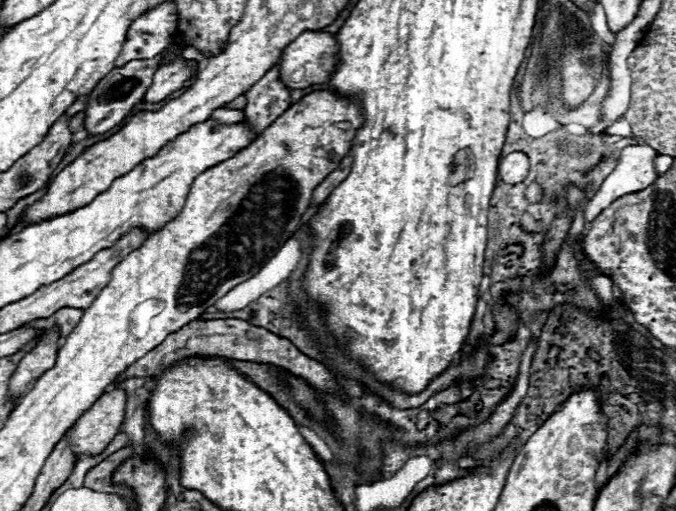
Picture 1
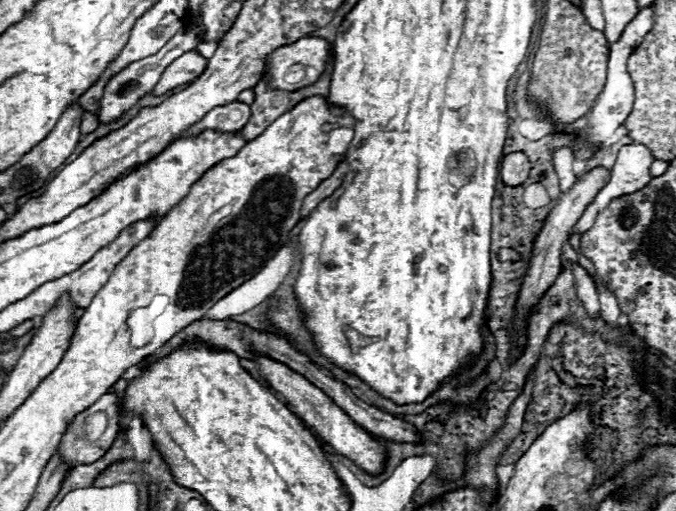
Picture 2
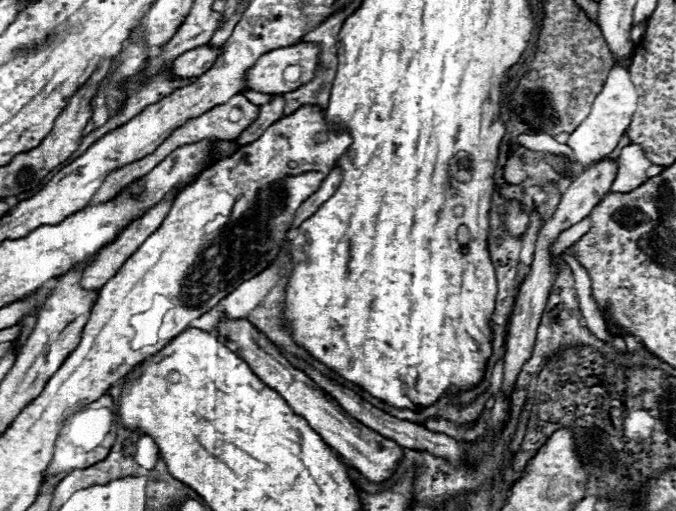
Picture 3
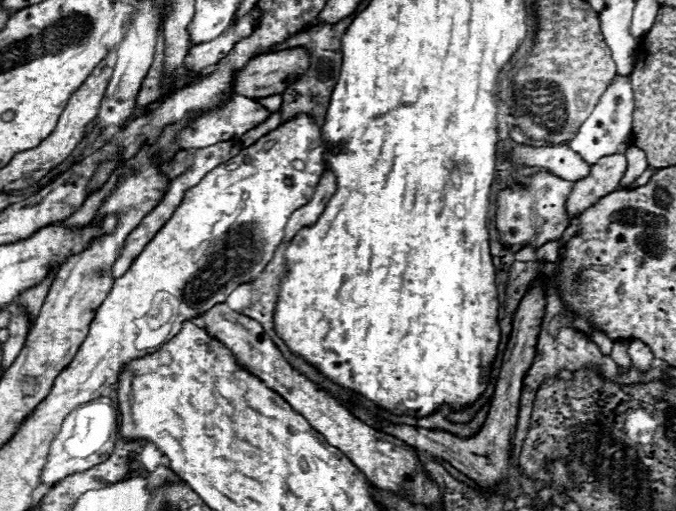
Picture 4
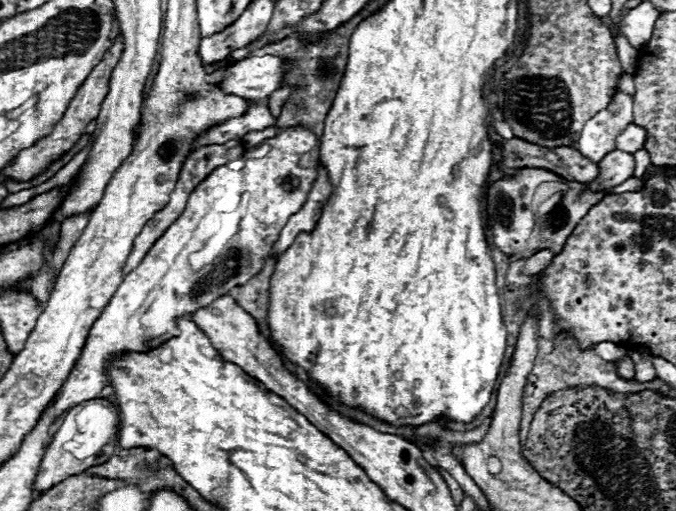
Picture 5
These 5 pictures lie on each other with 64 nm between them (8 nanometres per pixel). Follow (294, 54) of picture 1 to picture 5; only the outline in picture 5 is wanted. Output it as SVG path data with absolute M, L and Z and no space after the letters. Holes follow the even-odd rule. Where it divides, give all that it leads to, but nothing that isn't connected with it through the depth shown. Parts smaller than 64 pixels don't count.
M252 56L224 68L220 88L226 94L258 100L278 90L282 86L284 74L286 74L284 60L276 56Z

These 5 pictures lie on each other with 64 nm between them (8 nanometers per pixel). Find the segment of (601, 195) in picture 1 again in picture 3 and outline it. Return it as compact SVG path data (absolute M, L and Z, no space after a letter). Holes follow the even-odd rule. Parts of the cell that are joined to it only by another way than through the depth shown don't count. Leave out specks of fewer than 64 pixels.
M628 144L622 148L618 156L618 176L610 188L610 192L630 192L638 186L642 186L646 178L650 162L646 158L646 152L638 144ZM584 218L584 220L580 220L578 224L566 228L566 230L556 238L556 242L550 244L550 248L548 248L550 256L560 256L566 248L570 248L570 246L572 246L580 236L584 236L588 230L590 230L590 220L588 220L588 218Z

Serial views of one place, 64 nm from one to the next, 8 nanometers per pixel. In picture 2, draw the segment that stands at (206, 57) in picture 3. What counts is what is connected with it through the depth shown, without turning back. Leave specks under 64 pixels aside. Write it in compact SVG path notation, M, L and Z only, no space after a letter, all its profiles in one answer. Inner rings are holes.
M190 50L190 52L182 54L178 60L174 60L174 64L170 64L170 68L166 68L166 72L160 76L158 84L154 86L154 94L162 94L180 84L188 84L194 78L198 78L204 70L206 70L206 58L200 56L196 50Z

